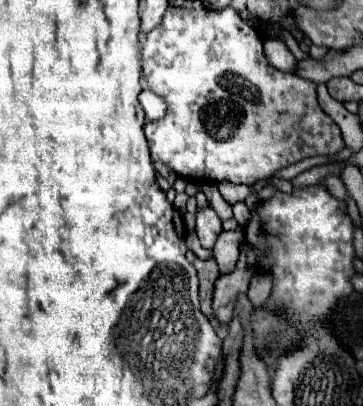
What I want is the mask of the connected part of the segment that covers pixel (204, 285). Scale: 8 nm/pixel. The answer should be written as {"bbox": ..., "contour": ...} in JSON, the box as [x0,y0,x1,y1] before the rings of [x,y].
{"bbox":[186,252,220,316],"contour":[[[186,252],[186,258],[194,258],[192,264],[198,272],[198,278],[200,278],[200,292],[198,292],[200,294],[200,310],[206,316],[212,316],[212,290],[214,290],[216,278],[220,276],[218,274],[218,264],[216,264],[214,258],[200,260],[192,252]]]}

